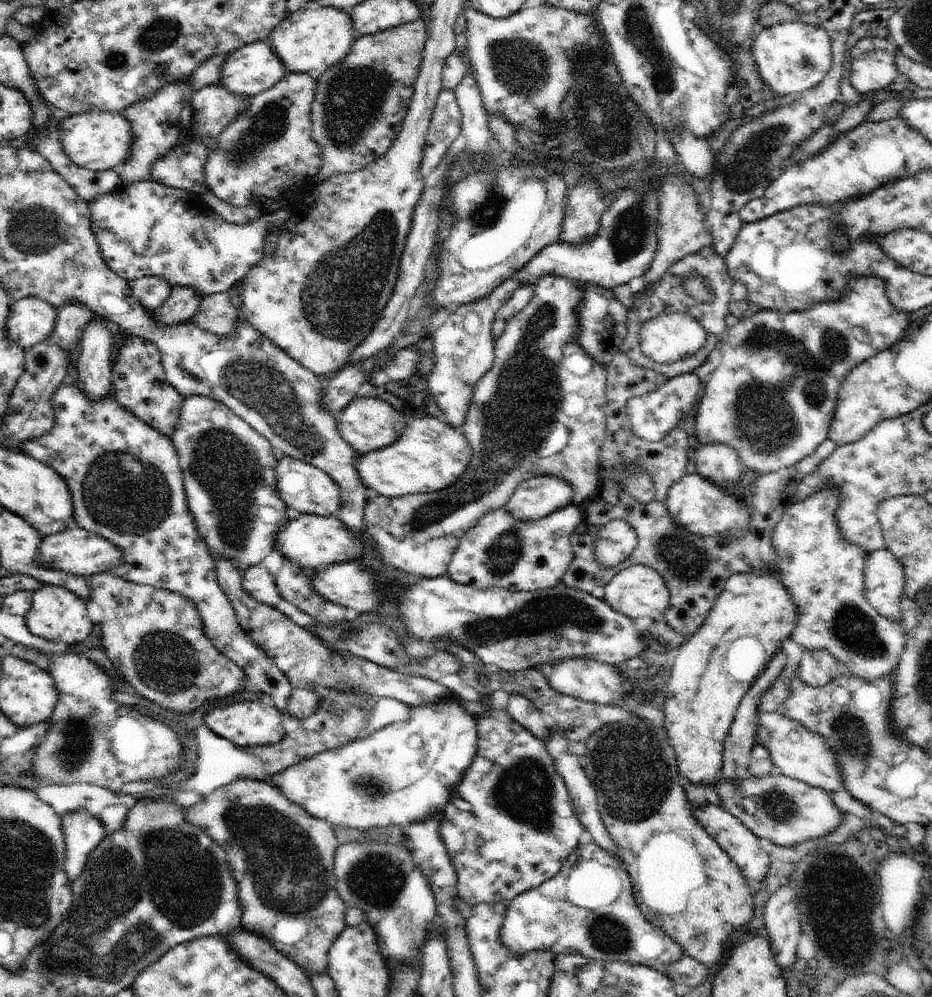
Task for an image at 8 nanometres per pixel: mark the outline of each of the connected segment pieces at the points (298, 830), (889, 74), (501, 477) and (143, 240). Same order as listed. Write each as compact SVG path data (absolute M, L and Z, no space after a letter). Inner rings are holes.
M239 779L203 797L198 804L184 809L184 819L188 825L200 828L226 851L225 858L236 882L237 898L243 910L240 926L244 931L257 933L267 939L278 953L292 960L306 974L327 973L327 955L331 945L347 928L345 911L348 908L340 899L335 886L333 858L339 844L334 827L290 803L270 782ZM286 916L298 922L312 922L314 930L310 928L308 934L296 944L274 940L274 928L280 924L280 918Z
M867 37L848 51L849 82L860 95L888 87L898 74L895 52L898 48L889 38Z
M545 275L536 285L533 300L521 312L509 319L504 326L501 336L494 341L495 362L493 368L478 382L474 395L472 396L471 408L469 409L462 433L471 447L472 455L469 466L461 475L461 478L452 487L440 490L434 493L417 493L414 495L403 495L402 497L387 498L383 495L375 495L373 498L367 498L367 504L363 515L363 531L368 533L373 548L380 555L380 562L384 565L392 566L396 570L411 573L415 576L434 579L445 575L450 565L452 556L456 548L460 545L460 540L464 534L479 523L479 519L484 517L489 511L497 507L504 507L516 491L516 488L525 481L531 480L538 475L556 475L564 479L572 488L574 497L573 504L580 506L586 498L601 489L600 474L598 470L598 448L604 440L604 428L606 428L607 418L607 368L602 363L597 363L591 356L580 346L578 340L579 333L579 315L577 309L583 302L585 294L584 283L561 277L560 275Z
M151 180L116 186L112 192L98 195L88 203L88 207L101 259L113 274L128 284L146 276L159 277L172 287L187 287L203 296L229 292L236 286L248 270L261 262L268 230L272 227L282 229L292 212L291 208L284 208L273 214L261 214L261 218L253 224L231 224L214 213L200 195Z

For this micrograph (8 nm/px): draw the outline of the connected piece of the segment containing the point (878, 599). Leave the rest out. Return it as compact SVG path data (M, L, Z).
M887 549L869 554L865 567L865 598L884 617L902 623L900 604L906 576L903 564Z

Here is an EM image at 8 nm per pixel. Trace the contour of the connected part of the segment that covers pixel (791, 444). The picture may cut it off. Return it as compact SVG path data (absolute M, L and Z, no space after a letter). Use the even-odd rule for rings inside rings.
M858 275L848 282L845 291L837 301L821 301L803 311L791 311L782 313L775 309L751 310L741 319L726 320L726 332L719 346L722 358L720 366L716 368L706 380L706 393L702 395L702 400L697 405L698 411L695 416L696 426L695 434L701 445L709 443L725 443L733 447L742 461L744 468L750 471L757 471L761 476L778 471L779 469L793 466L812 455L818 446L828 438L828 432L834 419L835 409L839 402L840 388L844 380L856 369L862 362L868 361L880 352L895 346L909 328L911 320L910 313L899 312L887 298L886 282L877 275Z

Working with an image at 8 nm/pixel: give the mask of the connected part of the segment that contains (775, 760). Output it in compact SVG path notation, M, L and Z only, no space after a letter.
M780 711L761 712L758 723L755 743L768 750L773 766L780 770L780 774L820 788L826 793L844 789L835 755L820 735L810 733L804 726L783 716Z

